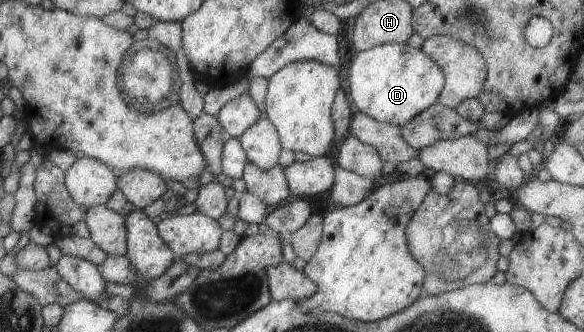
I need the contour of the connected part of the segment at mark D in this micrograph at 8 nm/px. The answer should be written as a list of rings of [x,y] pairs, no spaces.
[[[406,43],[379,44],[365,51],[357,51],[348,68],[352,108],[374,120],[397,126],[436,102],[444,83],[444,73],[438,63],[421,48]]]

